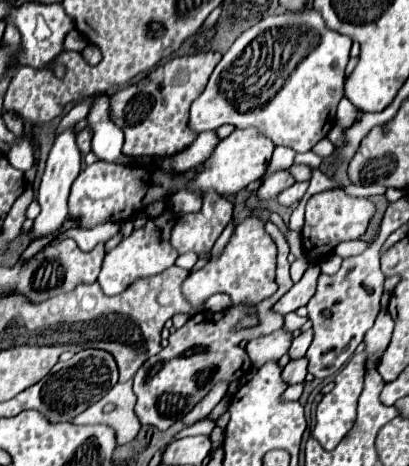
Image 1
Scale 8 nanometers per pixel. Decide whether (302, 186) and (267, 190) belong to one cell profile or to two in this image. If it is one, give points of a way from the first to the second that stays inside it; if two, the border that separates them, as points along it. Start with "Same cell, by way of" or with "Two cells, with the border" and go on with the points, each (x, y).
Two cells, with the border (277, 198), (278, 195), (280, 195), (280, 193), (284, 192), (284, 189), (288, 189), (288, 187), (291, 187), (295, 183), (295, 181)

